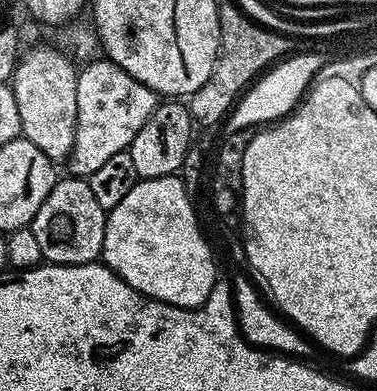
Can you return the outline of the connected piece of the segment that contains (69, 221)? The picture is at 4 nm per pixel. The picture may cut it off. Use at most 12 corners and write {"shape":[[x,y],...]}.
{"shape":[[80,176],[56,181],[30,227],[44,262],[97,261],[106,212]]}

